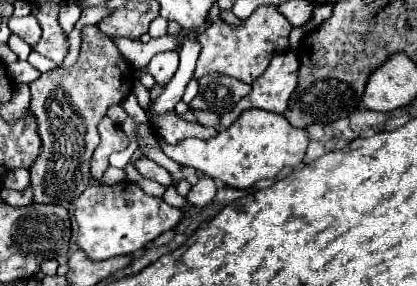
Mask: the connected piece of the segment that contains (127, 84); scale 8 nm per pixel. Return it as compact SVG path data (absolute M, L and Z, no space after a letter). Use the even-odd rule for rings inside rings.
M97 26L83 28L83 46L79 60L71 68L55 68L41 74L31 84L31 110L37 118L41 136L41 154L31 164L31 186L35 202L69 206L93 182L89 164L93 150L99 144L97 124L107 114L107 108L121 104L133 88L133 68L121 56L109 36Z

